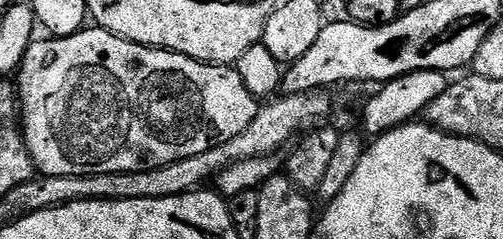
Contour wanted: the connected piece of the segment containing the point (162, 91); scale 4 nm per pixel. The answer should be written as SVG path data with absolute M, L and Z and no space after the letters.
M86 27L80 33L72 33L69 37L53 37L49 41L34 40L19 70L19 112L21 130L25 133L25 142L38 174L51 175L99 175L100 173L126 173L127 171L147 171L151 167L163 167L167 163L175 163L179 159L187 159L191 155L199 155L199 151L207 151L219 143L227 143L255 119L259 108L258 98L239 79L236 68L228 65L214 65L207 61L196 61L182 53L173 53L170 49L154 49L152 45L140 45L109 33L100 27Z

